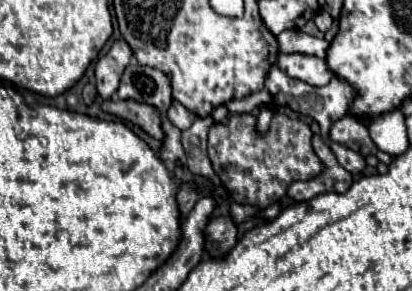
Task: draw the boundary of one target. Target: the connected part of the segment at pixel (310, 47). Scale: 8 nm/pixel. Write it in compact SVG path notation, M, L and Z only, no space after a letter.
M283 31L277 35L279 51L281 53L305 53L305 55L317 55L325 59L329 43L325 39L315 39L301 31Z

